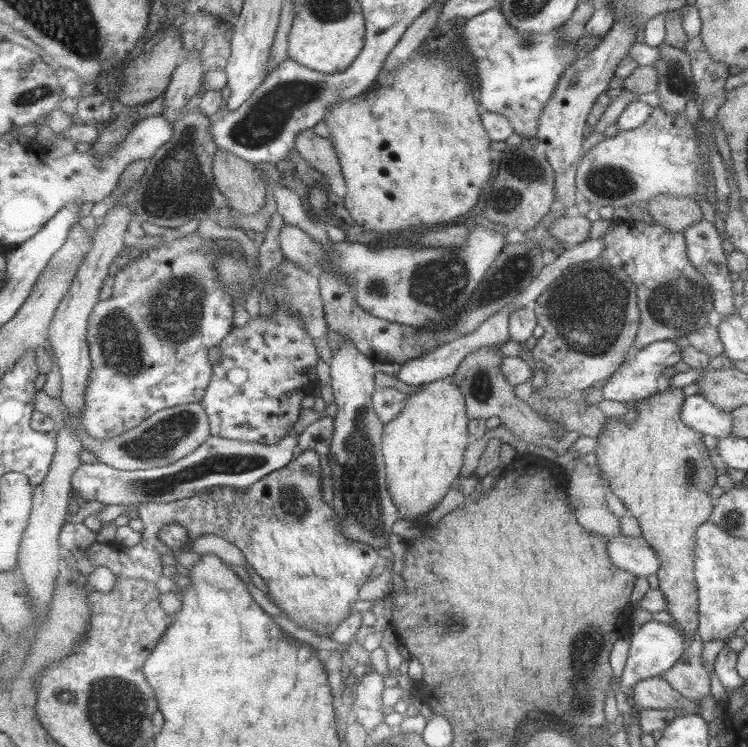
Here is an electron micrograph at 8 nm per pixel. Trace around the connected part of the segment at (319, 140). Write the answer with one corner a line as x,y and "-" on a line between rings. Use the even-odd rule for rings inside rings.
314,129
302,130
295,148
323,174
342,175
342,164
331,138
319,136

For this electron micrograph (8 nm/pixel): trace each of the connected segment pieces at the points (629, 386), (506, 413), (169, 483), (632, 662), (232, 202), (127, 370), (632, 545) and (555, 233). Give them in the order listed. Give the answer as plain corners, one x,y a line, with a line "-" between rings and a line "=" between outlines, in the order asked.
673,340
653,342
644,346
639,352
631,351
619,370
609,376
607,382
601,387
601,399
616,400
631,405
637,400
648,398
656,392
656,382
661,377
661,372
679,361
681,361
681,351
=
501,343
501,345
491,345
491,346
482,346
481,348
476,348
473,350
468,356
465,356
463,360
461,360
461,363
457,366
457,370
455,370
454,374
451,375
449,378
451,378
452,382
454,382
455,386
458,386
458,389
460,390
460,393
463,394
464,397
464,405
468,406
468,417
470,419
483,419
486,420
487,418
499,418
500,422
504,424
504,426
511,432
511,434
516,437
517,439
527,443
527,446
530,448
534,447
552,447
553,444
555,444
557,441
555,441
555,438
557,438
557,434
549,428
549,423
545,419
541,418
541,416
535,412
532,408
529,408
527,406
527,403
525,401
522,401
520,399
517,399
513,393
514,386
511,386
508,381
505,379
505,376
501,375
501,353
500,351
496,351
500,346
502,346
505,343
=
293,432
277,445
245,442
212,435
195,452
181,460
162,467
123,470
96,460
83,463
72,476
72,488
86,500
97,500
106,505
138,505
157,502
175,502
195,496
209,487
219,485
249,488
271,472
285,468
295,460
299,436
=
650,619
634,628
629,635
628,653
620,676
621,689
628,692
636,682
649,677
657,677
659,673
664,673
670,669
683,654
686,645
687,642
680,635
678,629
667,623
=
218,149
213,172
219,190
228,198
229,206
241,215
258,213
265,206
269,185
261,179
255,163
=
189,235
188,237
178,238
174,241
167,241
166,245
158,248
144,250
141,254
129,261
120,269
114,277
112,296
109,299
101,300
95,306
94,313
91,314
88,330
88,340
90,345
91,359
93,360
93,370
89,374
89,384
86,388
85,404
82,410
82,422
85,431
93,439
107,440
107,438
117,438
123,436
131,430
137,428
146,418
164,408
173,408
177,405
187,405
201,402
208,386
212,381
214,367
209,360
209,351
220,343
234,329
233,298
227,290
228,286
222,281
220,270
218,269
218,254
206,245
206,241
215,241
210,238
200,237
199,235
=
615,535
606,537
609,562
635,578
648,577
659,568
658,558
641,537
=
577,213
570,216
555,217
547,228
547,232
565,247
574,247
587,239
590,228
589,220

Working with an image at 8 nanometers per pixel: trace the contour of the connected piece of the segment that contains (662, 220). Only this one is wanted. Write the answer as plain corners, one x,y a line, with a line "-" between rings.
656,194
647,202
645,210
655,223
671,232
682,230
701,220
701,209
691,197

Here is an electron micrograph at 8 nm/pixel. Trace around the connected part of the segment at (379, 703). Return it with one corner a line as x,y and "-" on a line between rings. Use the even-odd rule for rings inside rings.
373,669
362,676
356,688
356,699
351,706
352,715
368,731
385,722
385,714
383,714
385,687
386,678

